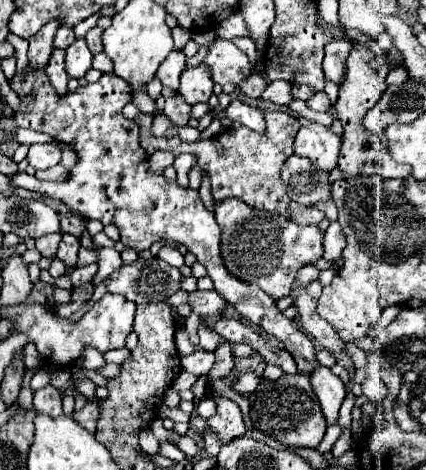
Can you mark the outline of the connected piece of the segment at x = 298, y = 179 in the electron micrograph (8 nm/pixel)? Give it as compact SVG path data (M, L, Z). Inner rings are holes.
M290 155L282 167L282 183L288 197L300 205L314 205L332 197L330 179L308 157Z

